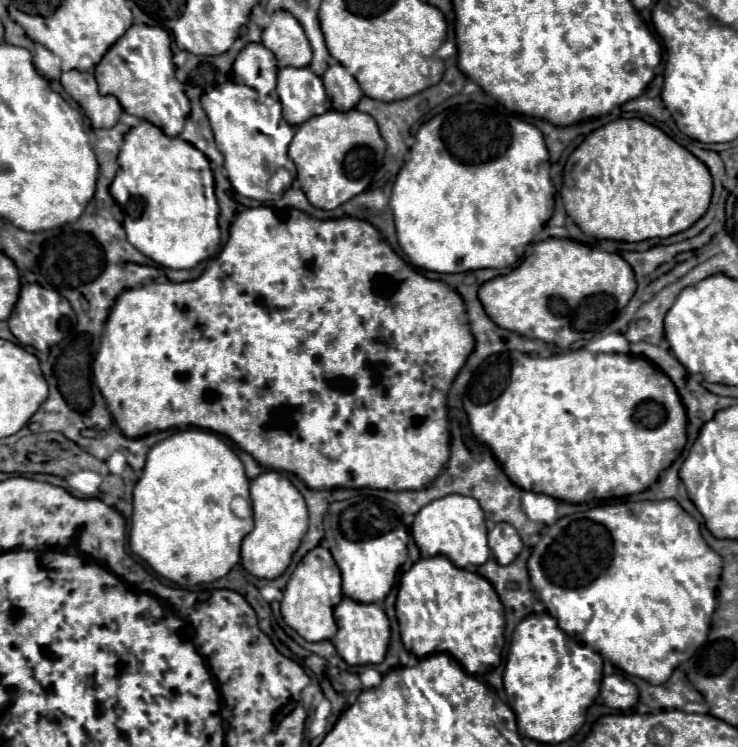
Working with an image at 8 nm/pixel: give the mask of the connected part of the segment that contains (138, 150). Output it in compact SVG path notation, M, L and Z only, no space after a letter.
M143 120L125 134L125 142L119 152L119 172L111 184L111 194L125 214L123 226L127 240L153 262L171 270L183 270L193 268L219 252L221 234L214 177L209 160L193 144L181 138L169 138L157 126Z

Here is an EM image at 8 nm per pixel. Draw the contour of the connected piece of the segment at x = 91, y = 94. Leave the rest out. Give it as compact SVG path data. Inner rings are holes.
M63 72L61 86L85 110L93 128L113 128L117 124L123 108L115 96L99 94L93 72Z

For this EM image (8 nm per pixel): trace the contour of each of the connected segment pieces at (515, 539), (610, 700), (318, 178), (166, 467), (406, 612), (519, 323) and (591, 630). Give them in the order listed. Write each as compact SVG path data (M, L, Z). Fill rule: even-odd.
M499 522L493 530L489 530L489 548L499 564L511 564L521 552L523 542L511 524Z
M611 674L605 676L601 682L601 698L605 706L613 710L629 712L639 702L639 692L635 684L625 674Z
M329 110L313 116L295 128L295 138L289 144L289 158L297 166L297 180L307 200L323 210L333 210L349 198L361 194L385 154L385 142L379 134L375 120L359 110L337 112Z
M185 430L149 450L143 476L133 490L129 546L157 574L179 586L213 582L239 564L241 542L251 530L249 478L221 436Z
M445 556L421 558L403 574L397 594L397 620L405 648L419 658L435 652L451 654L473 676L501 664L505 612L497 592L483 576L457 568Z
M547 238L537 242L531 254L509 274L497 276L485 282L479 288L479 300L487 312L487 316L505 330L517 332L525 338L539 338L549 344L557 344L561 348L577 342L589 340L595 334L601 334L627 306L633 292L637 288L633 270L619 254L609 254L603 250L593 250L581 242L571 242L563 238Z
M661 500L661 502L621 502L621 504L603 504L595 506L587 512L577 512L571 516L559 518L553 526L547 526L541 530L541 540L533 546L533 552L529 556L529 578L533 584L533 590L539 594L545 610L557 620L559 628L573 640L579 640L581 644L593 648L603 658L611 660L617 668L623 672L643 678L649 684L663 684L671 672L685 660L689 660L707 640L711 614L715 610L715 590L721 576L721 556L713 552L707 542L703 540L699 532L699 524L675 502L675 500Z

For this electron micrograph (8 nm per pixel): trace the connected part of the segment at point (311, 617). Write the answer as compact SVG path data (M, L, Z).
M317 546L311 552L307 552L303 560L297 564L283 592L285 596L281 600L281 616L287 626L291 626L307 642L331 640L335 636L337 624L333 618L333 610L343 600L343 592L341 592L341 572L327 548Z

